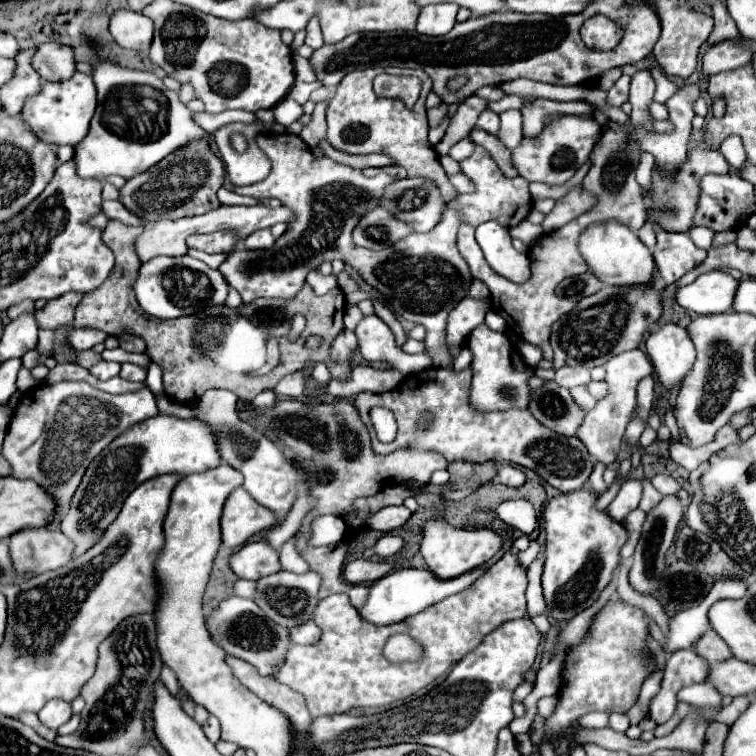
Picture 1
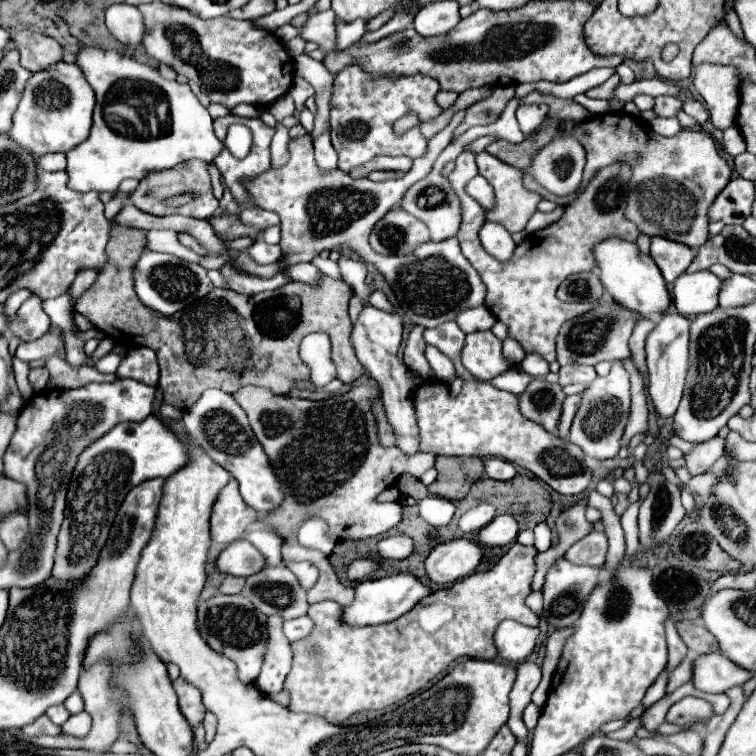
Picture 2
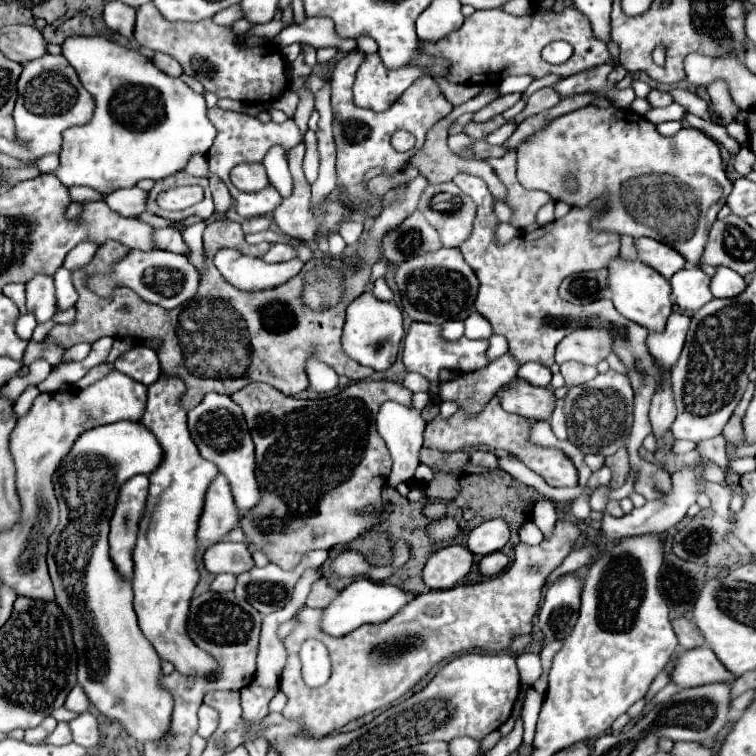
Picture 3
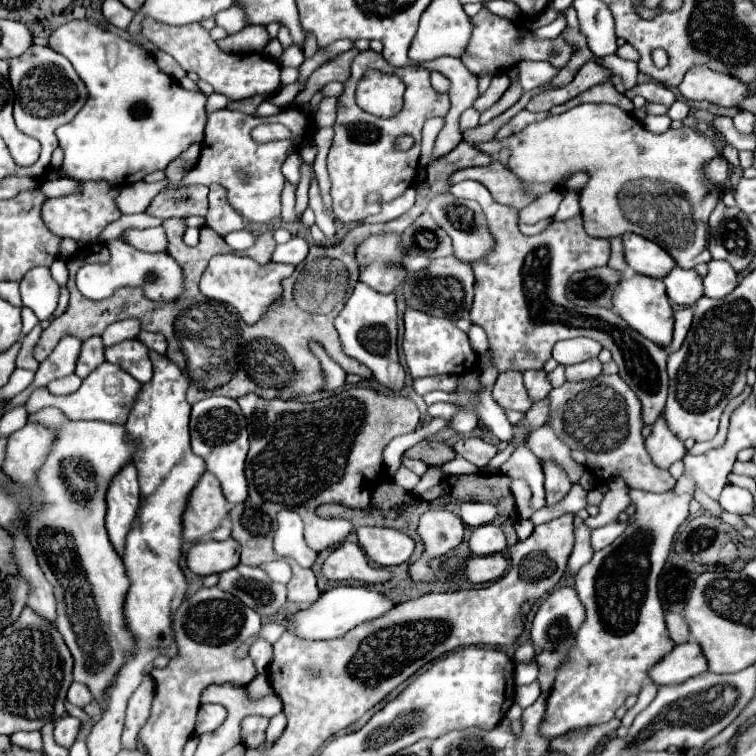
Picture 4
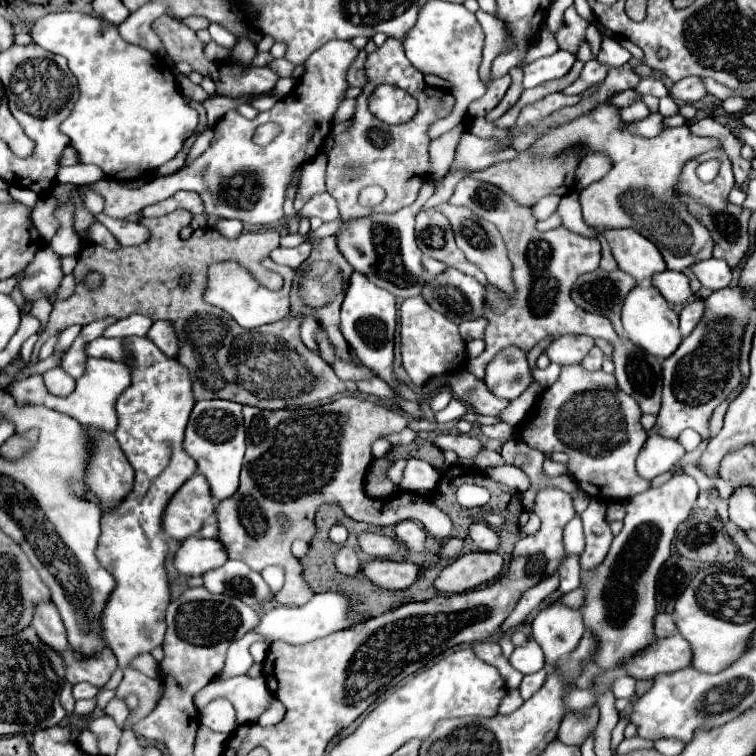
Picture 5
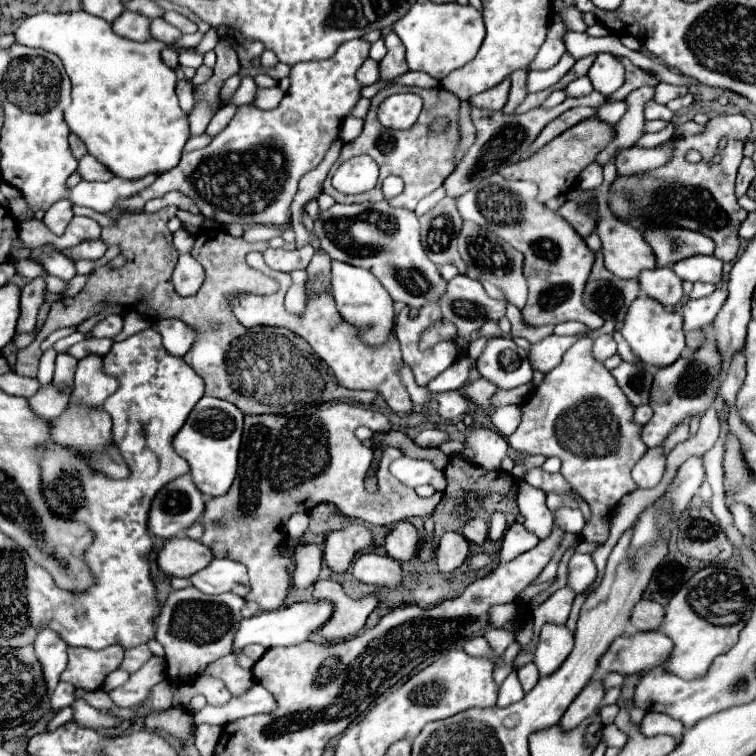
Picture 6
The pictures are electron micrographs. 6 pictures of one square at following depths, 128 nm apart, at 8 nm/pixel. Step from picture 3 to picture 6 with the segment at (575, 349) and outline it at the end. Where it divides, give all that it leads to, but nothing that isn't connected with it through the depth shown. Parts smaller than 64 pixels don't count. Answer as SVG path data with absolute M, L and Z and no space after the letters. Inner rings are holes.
M550 334L542 342L536 342L528 350L528 360L534 370L548 374L552 368L556 368L562 360L562 354L576 342L578 338L564 338Z

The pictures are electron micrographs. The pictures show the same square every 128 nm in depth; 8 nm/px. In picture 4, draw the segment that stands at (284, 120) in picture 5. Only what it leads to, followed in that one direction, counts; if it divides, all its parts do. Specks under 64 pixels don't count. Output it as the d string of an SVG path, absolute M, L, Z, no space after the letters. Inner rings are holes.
M288 106L274 116L256 118L232 110L216 110L208 114L206 136L202 142L202 152L196 166L176 184L176 188L186 188L192 184L220 184L226 188L228 204L244 216L248 222L270 222L280 218L280 194L282 194L282 172L280 166L288 156L288 150L294 146L294 138L276 140L268 144L256 144L250 138L250 130L264 122L280 122L290 128L294 138L310 138L314 132L314 120L298 106ZM80 182L78 190L62 196L62 198L48 198L42 204L42 220L48 230L60 238L72 238L76 242L92 242L98 234L110 224L120 218L120 208L116 204L116 196L120 188L108 182Z

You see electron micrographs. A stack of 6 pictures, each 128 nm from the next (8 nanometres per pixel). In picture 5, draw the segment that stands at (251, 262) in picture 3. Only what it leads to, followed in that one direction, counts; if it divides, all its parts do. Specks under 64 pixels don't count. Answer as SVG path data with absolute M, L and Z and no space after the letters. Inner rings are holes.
M264 258L262 264L268 270L278 272L284 278L284 288L278 292L272 292L268 288L262 288L256 284L256 280L238 264L234 262L224 262L224 264L214 264L210 266L210 278L208 278L208 292L206 292L206 300L216 300L214 304L218 308L222 308L226 314L232 316L232 320L236 320L242 328L256 328L262 324L270 324L276 320L284 320L284 316L288 316L286 312L286 276L292 276L292 268L288 266L278 266L274 264L270 258Z

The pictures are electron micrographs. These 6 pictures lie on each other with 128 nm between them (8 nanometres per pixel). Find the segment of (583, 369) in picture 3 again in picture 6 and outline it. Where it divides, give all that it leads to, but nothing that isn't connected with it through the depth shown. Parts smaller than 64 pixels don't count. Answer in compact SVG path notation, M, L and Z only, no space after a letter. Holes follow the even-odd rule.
M604 334L604 336L596 338L596 340L594 340L594 350L592 350L592 354L594 354L596 360L600 360L600 362L604 362L604 360L610 358L612 354L616 354L616 342L614 342L614 338L612 338L610 334Z

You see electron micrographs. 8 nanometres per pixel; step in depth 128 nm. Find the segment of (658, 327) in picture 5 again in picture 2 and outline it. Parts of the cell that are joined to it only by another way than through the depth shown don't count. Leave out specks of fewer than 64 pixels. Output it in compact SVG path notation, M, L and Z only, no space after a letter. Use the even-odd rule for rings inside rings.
M608 238L594 248L594 256L600 266L600 280L616 304L644 318L656 318L668 310L672 300L666 288L666 280L660 274L660 268L654 264L654 260L648 254L640 254L634 242Z

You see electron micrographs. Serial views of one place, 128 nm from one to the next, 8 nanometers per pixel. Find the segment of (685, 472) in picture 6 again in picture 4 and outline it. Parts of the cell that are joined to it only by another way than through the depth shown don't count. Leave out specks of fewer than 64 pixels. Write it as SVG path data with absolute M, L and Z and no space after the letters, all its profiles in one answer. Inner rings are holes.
M630 490L630 498L636 512L630 516L624 534L608 548L594 552L592 560L576 574L576 592L586 608L586 620L548 696L546 718L540 726L546 738L612 720L626 696L640 692L648 678L648 668L674 648L666 632L656 584L668 558L672 538L678 526L688 518L692 496L676 494L674 490L662 494Z

